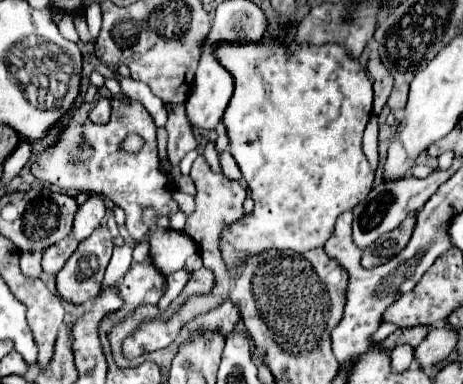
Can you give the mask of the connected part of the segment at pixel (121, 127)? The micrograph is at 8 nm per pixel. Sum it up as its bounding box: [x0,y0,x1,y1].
[31,94,179,242]

